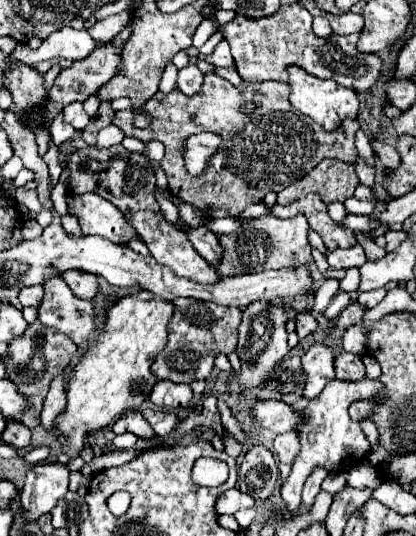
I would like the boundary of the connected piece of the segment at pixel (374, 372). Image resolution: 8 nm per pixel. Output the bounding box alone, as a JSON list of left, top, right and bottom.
[361,355,381,379]

